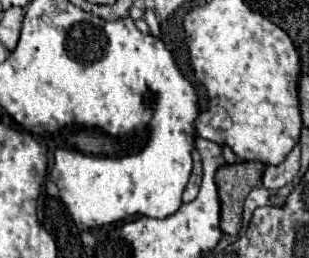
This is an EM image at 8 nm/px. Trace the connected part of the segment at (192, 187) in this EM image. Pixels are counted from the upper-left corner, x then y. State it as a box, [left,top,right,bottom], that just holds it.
[183,151,203,203]

